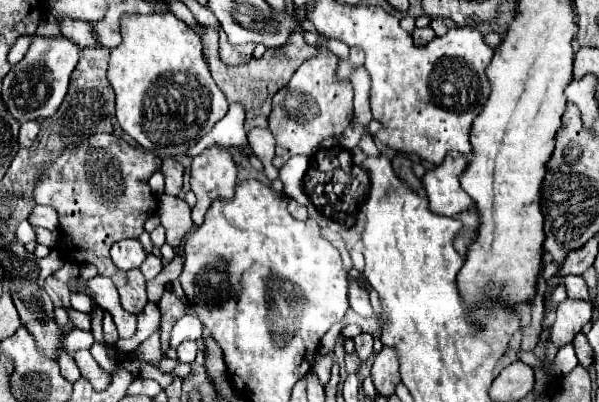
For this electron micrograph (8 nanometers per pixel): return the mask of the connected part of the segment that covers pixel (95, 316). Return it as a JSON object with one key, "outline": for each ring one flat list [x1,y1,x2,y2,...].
{"outline":[[79,290,81,294,85,294,85,296,89,296,91,298,91,302,93,302,93,310,91,310,91,332,93,332,93,336,95,336,95,340,97,342,103,342,103,334,101,334,101,322,103,322,103,308,95,302,95,298,89,294,89,292,85,292,85,290]]}

